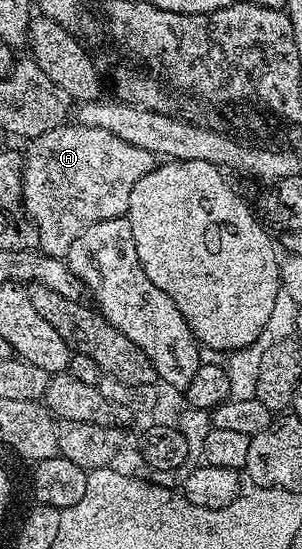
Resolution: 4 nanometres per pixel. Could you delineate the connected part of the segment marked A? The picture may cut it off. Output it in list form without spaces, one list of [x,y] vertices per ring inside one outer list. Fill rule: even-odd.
[[[63,125],[29,140],[22,164],[22,204],[38,230],[37,250],[57,259],[65,259],[72,241],[92,225],[109,219],[121,219],[130,210],[132,189],[136,181],[147,175],[156,165],[156,157],[148,149],[128,145],[108,129]]]

